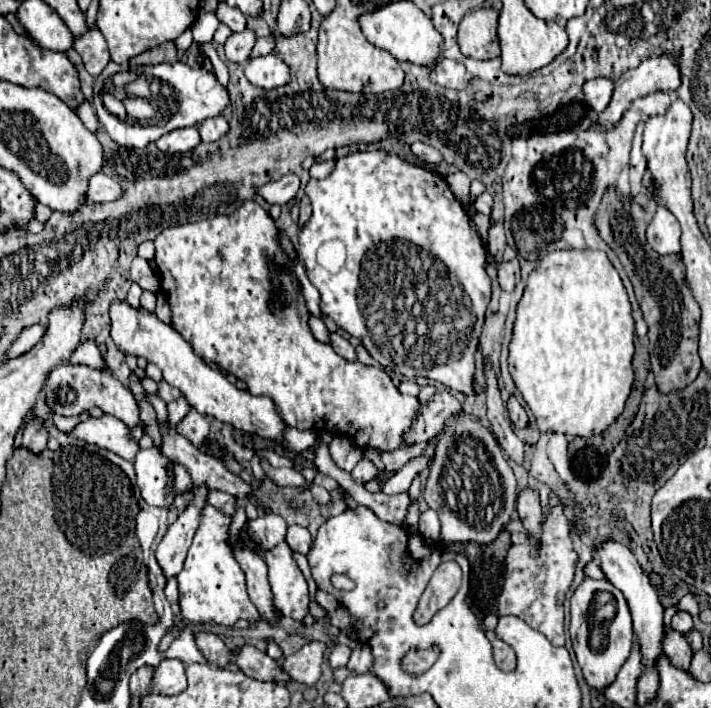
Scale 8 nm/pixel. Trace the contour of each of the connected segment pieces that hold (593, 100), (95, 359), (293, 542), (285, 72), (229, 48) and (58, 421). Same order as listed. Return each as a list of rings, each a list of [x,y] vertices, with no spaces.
[[[600,77],[584,83],[584,99],[596,113],[602,113],[608,107],[612,93],[614,93],[614,83],[610,79]]]
[[[92,339],[82,341],[82,343],[74,349],[74,353],[70,355],[70,359],[66,359],[66,363],[74,363],[74,365],[80,363],[80,365],[100,367],[100,369],[106,367],[106,363],[104,363],[104,359],[100,357],[100,351],[98,351],[98,347],[96,347],[96,343],[94,343]]]
[[[286,533],[286,543],[290,545],[292,551],[306,555],[310,551],[312,537],[310,537],[310,533]]]
[[[270,53],[266,57],[250,59],[244,65],[244,75],[254,87],[262,89],[278,89],[286,83],[290,83],[290,67],[286,67],[284,59],[276,53]]]
[[[244,29],[242,33],[232,33],[224,45],[226,59],[232,63],[244,63],[250,57],[250,51],[254,47],[256,33],[252,29]]]
[[[82,413],[82,415],[76,415],[76,417],[60,417],[60,415],[52,415],[52,425],[64,433],[72,431],[76,423],[84,421],[88,417],[88,413]]]

